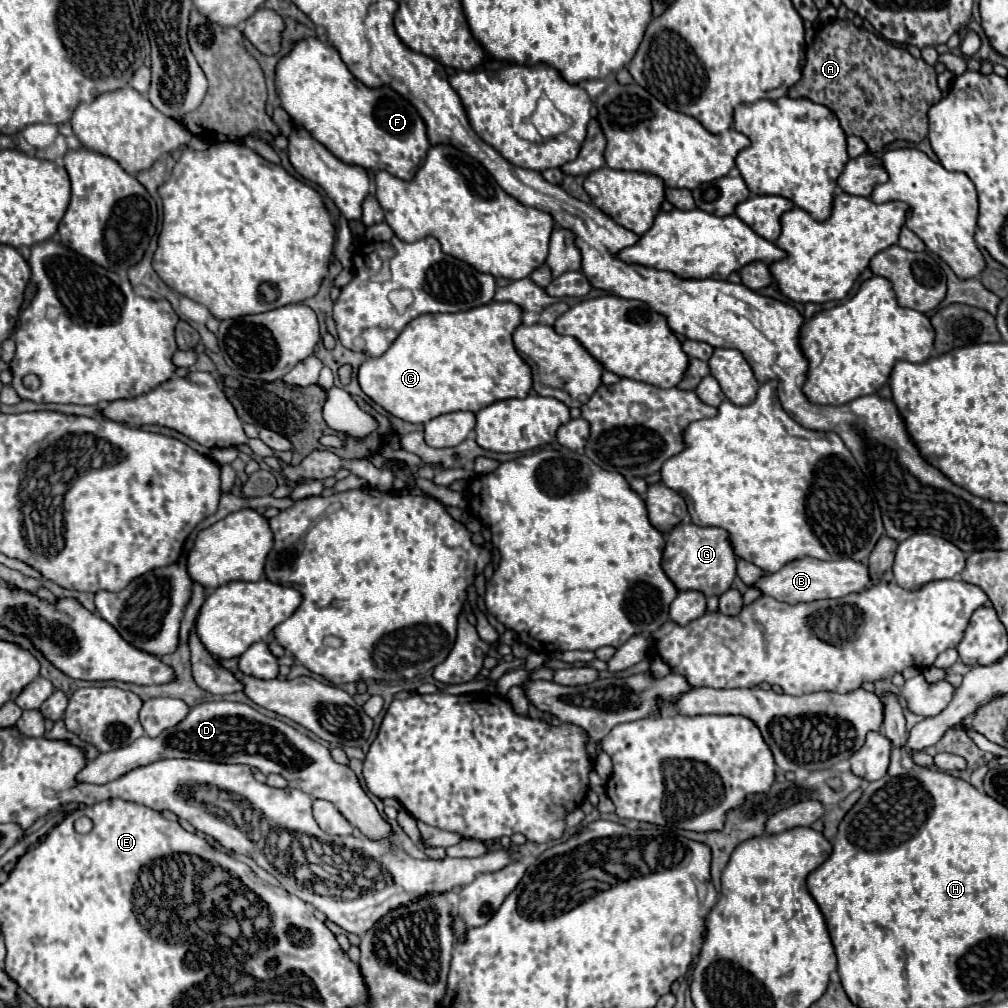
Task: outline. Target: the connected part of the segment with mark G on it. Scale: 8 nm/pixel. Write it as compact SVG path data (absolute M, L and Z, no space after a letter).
M679 524L667 536L663 550L663 570L677 590L697 590L709 596L727 592L735 578L735 552L721 528L701 528L695 524Z

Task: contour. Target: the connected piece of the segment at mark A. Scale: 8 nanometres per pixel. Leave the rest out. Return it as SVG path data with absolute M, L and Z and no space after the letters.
M833 20L815 34L813 44L807 48L805 66L801 72L801 80L793 84L787 92L789 98L807 98L817 104L827 106L841 122L845 134L853 134L865 140L867 148L873 154L881 154L883 148L901 138L909 142L921 142L927 136L929 120L927 112L937 100L941 100L943 92L937 86L937 72L925 60L913 58L907 48L893 46L883 38L875 36L865 28L857 28L849 20Z

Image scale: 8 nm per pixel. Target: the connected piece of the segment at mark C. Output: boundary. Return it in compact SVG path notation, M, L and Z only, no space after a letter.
M489 302L457 314L421 314L411 320L393 346L377 358L367 358L359 370L357 380L361 390L391 416L413 424L425 424L441 414L481 408L507 400L525 398L531 390L531 368L523 362L513 346L513 330L521 324L521 308L511 302Z

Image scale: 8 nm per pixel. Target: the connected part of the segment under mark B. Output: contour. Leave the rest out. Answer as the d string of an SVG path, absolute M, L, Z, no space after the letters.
M805 556L801 560L791 560L785 564L785 568L773 572L773 574L761 574L759 580L753 584L763 596L773 596L775 600L787 602L787 604L801 604L801 602L815 602L825 598L841 598L853 592L861 592L871 582L869 570L865 564L855 560L835 560L835 562L823 562L811 556Z

